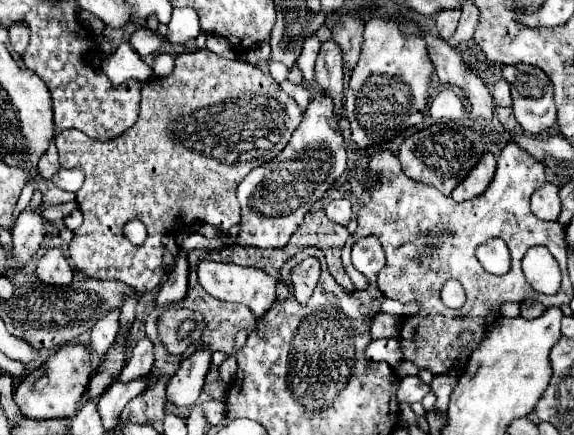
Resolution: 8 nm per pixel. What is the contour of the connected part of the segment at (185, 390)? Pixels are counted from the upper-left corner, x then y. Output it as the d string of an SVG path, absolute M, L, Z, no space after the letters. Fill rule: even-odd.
M201 345L195 353L181 361L177 373L167 383L167 399L177 407L191 407L197 403L205 375L211 365L211 349Z

